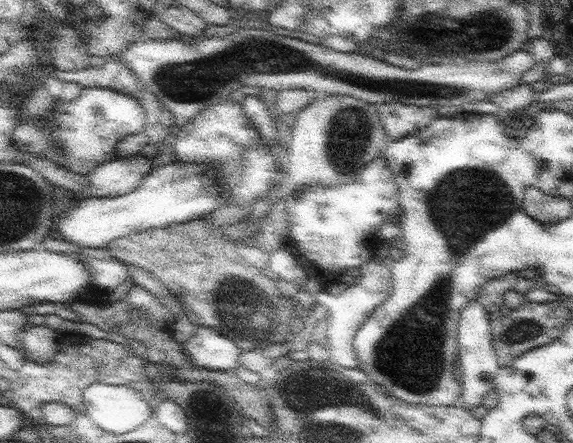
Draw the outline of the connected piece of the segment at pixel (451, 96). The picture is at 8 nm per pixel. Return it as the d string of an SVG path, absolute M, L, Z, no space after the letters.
M235 28L235 32L226 37L210 35L198 45L186 44L179 39L152 40L142 34L134 42L128 43L124 52L118 54L118 61L127 62L127 65L143 80L148 90L175 116L175 129L186 124L191 118L200 114L205 108L226 100L235 90L242 86L256 86L272 90L286 90L301 88L313 90L316 96L339 94L368 100L373 105L387 103L388 101L416 104L416 106L450 106L461 107L468 102L490 101L498 92L516 88L522 82L522 75L526 74L534 64L535 58L528 46L512 52L499 62L460 62L460 64L431 63L420 66L416 70L404 69L391 65L385 60L378 60L372 56L364 56L356 52L332 50L320 44L310 44L298 38L290 38L276 34L273 31L256 28Z

